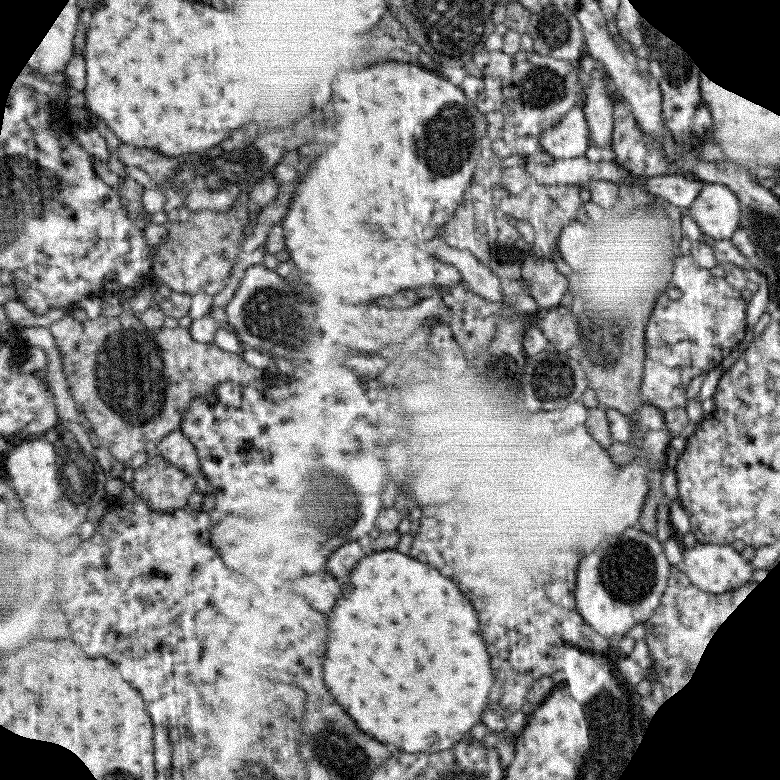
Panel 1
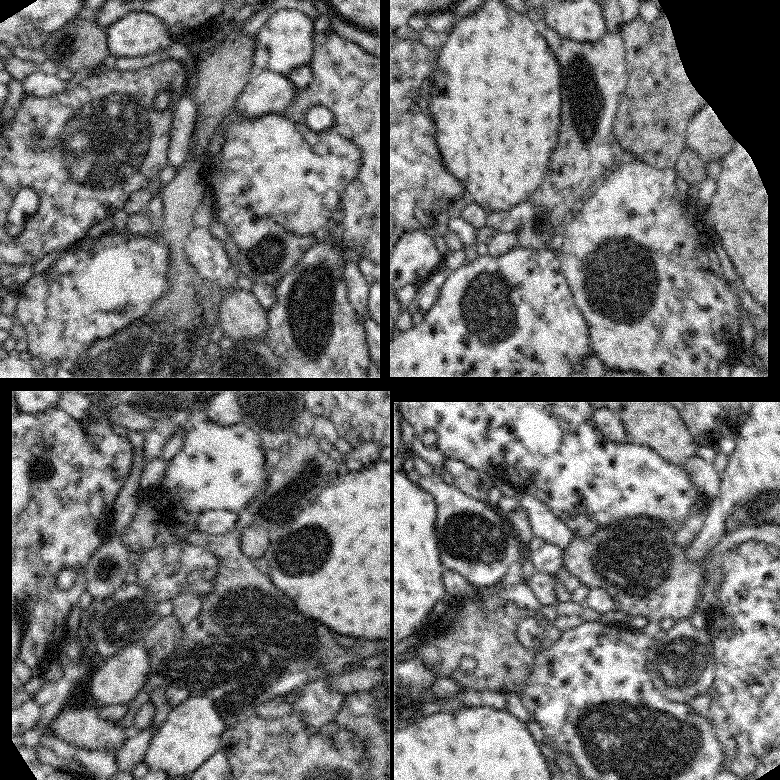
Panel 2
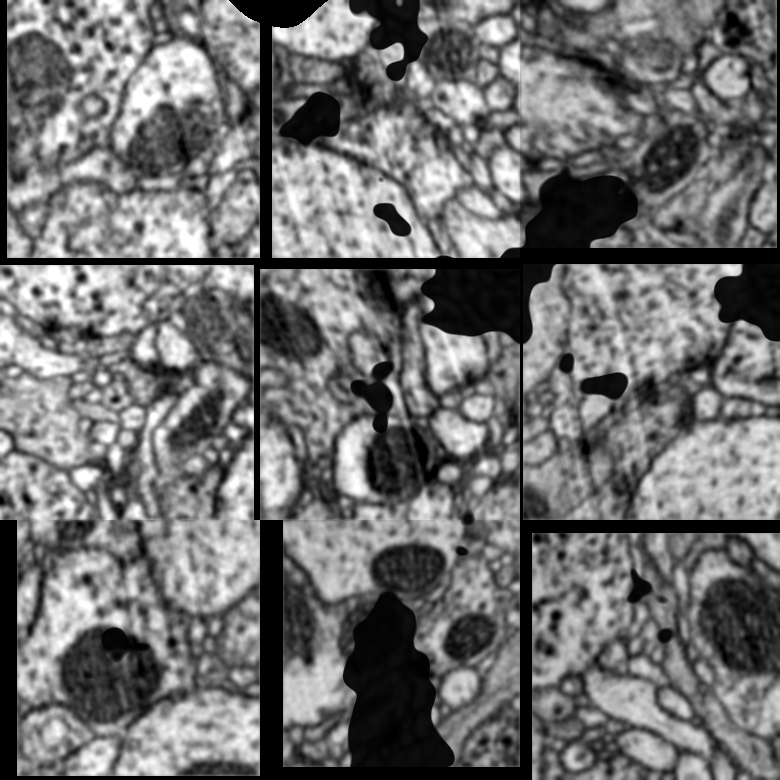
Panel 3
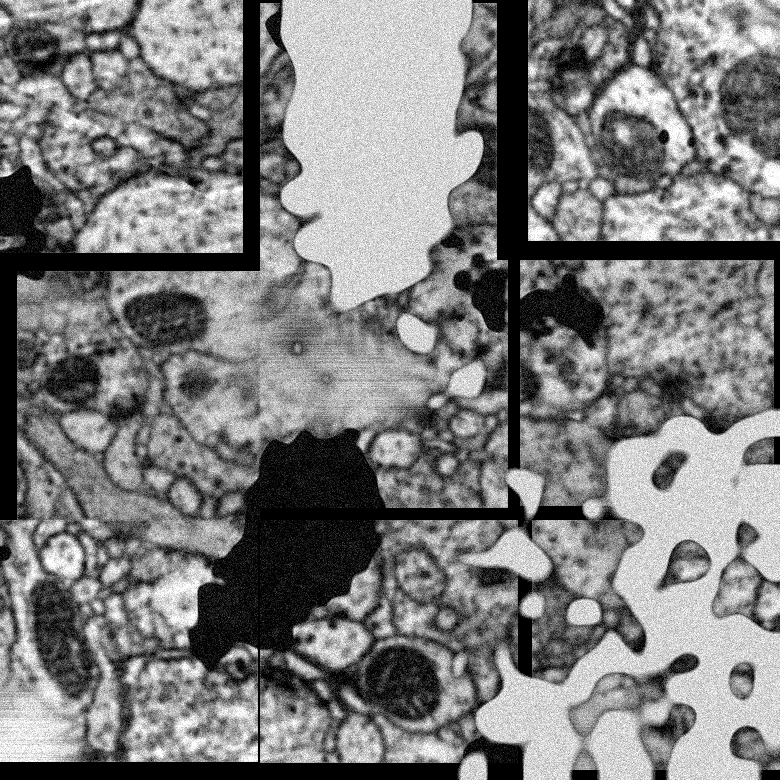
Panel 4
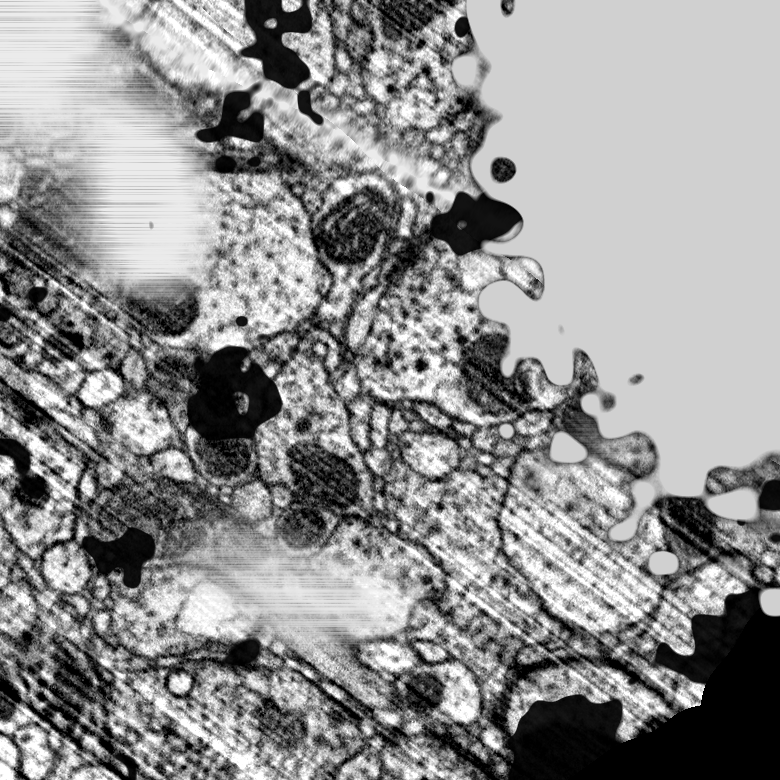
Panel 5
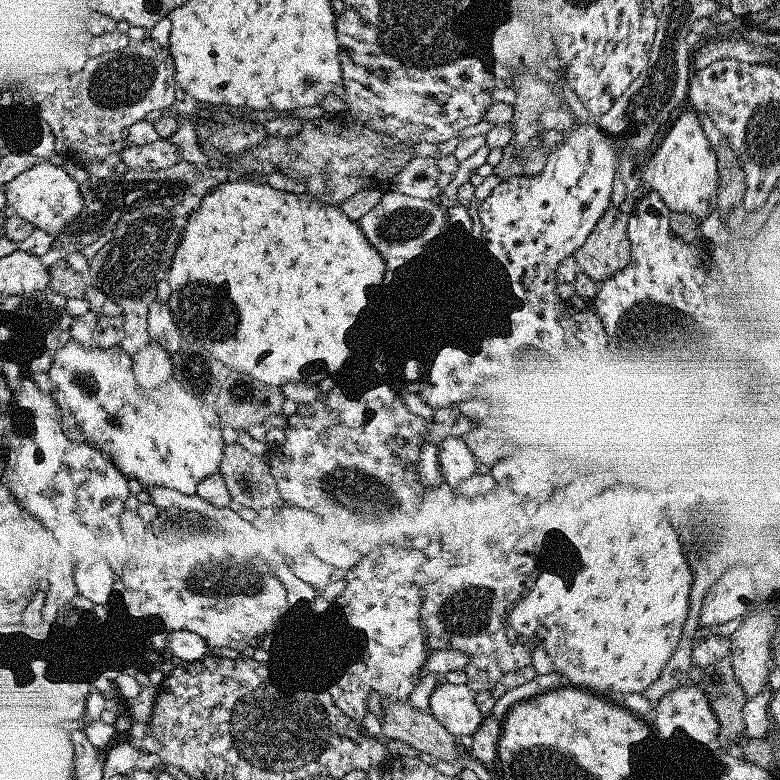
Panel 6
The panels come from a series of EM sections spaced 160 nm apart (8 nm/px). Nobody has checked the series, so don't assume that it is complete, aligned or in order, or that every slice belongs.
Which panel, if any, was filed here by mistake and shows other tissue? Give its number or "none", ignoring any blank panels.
none

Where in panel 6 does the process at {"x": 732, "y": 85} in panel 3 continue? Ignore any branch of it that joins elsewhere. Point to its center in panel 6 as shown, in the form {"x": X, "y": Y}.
{"x": 93, "y": 578}

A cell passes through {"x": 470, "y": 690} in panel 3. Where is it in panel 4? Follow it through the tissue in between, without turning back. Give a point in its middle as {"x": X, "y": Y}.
{"x": 91, "y": 432}

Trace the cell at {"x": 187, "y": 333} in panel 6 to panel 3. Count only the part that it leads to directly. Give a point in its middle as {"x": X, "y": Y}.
{"x": 330, "y": 238}

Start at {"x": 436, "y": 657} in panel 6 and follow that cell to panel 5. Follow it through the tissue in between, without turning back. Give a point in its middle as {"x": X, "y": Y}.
{"x": 385, "y": 656}

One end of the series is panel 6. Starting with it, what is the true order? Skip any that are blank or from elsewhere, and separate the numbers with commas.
6, 2, 5, 1, 4, 3

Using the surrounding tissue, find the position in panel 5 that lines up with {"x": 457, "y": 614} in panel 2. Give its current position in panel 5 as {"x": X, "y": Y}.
{"x": 307, "y": 170}

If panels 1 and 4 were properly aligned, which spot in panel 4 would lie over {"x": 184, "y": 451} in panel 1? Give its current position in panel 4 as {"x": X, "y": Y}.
{"x": 552, "y": 220}

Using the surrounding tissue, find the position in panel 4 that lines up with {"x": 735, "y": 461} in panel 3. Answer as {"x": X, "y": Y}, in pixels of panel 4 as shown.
{"x": 540, "y": 459}

